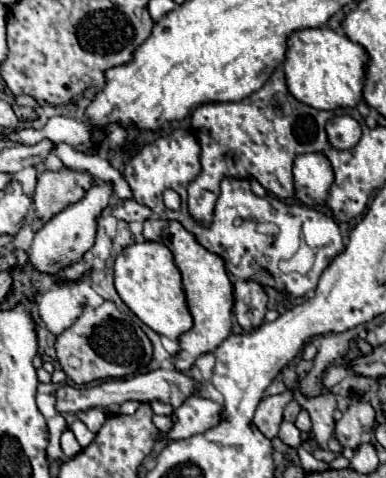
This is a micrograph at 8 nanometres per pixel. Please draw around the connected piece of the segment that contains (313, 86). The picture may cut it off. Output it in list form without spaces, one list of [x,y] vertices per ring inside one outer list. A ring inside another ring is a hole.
[[[307,28],[293,32],[285,60],[285,78],[289,92],[303,104],[317,110],[353,108],[363,98],[365,70],[369,56],[361,44],[351,42],[347,36],[331,28]]]

